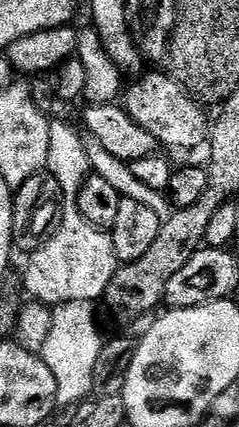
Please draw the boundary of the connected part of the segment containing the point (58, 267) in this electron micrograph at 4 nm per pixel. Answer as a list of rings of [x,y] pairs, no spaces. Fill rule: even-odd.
[[[57,119],[50,122],[46,170],[59,181],[64,199],[57,226],[45,243],[30,254],[25,275],[21,277],[23,289],[25,287],[29,293],[27,295],[48,307],[75,300],[87,300],[92,303],[100,300],[119,266],[112,236],[102,228],[91,226],[78,211],[76,197],[83,180],[91,171],[85,144],[86,142],[65,122]]]

